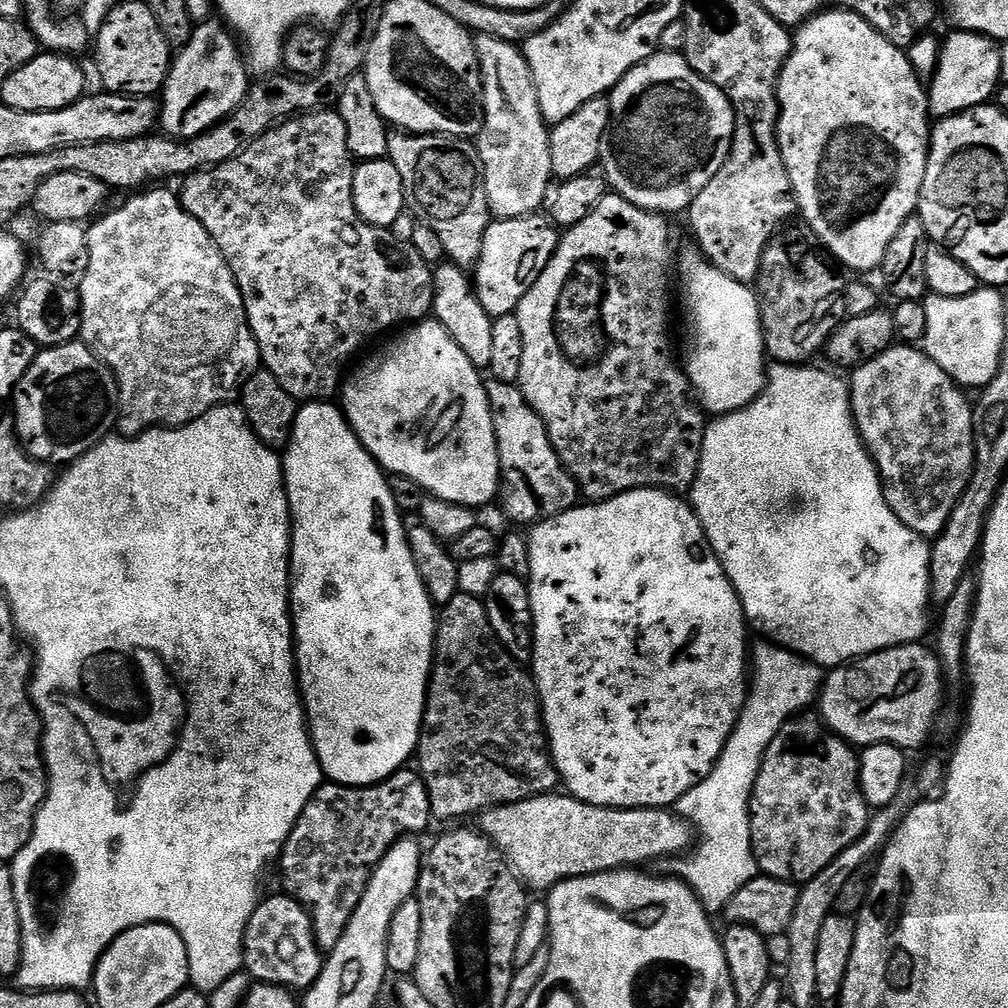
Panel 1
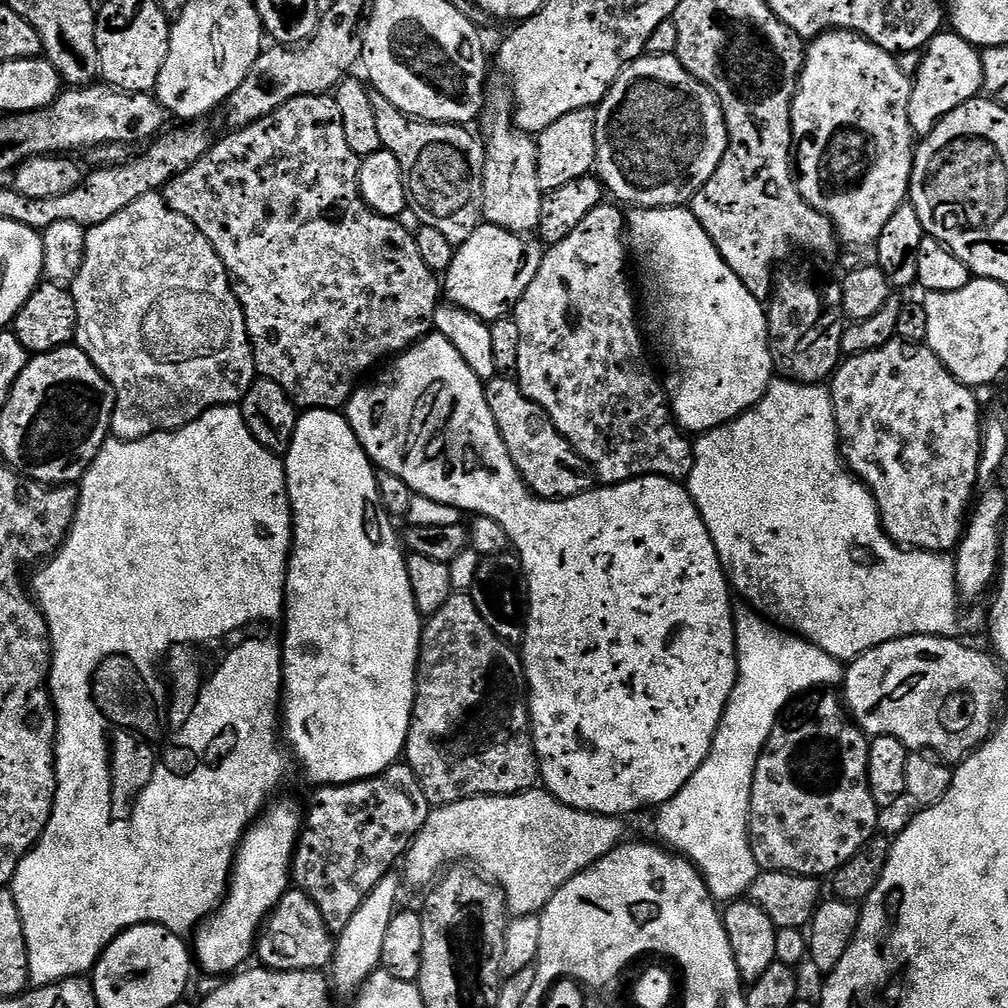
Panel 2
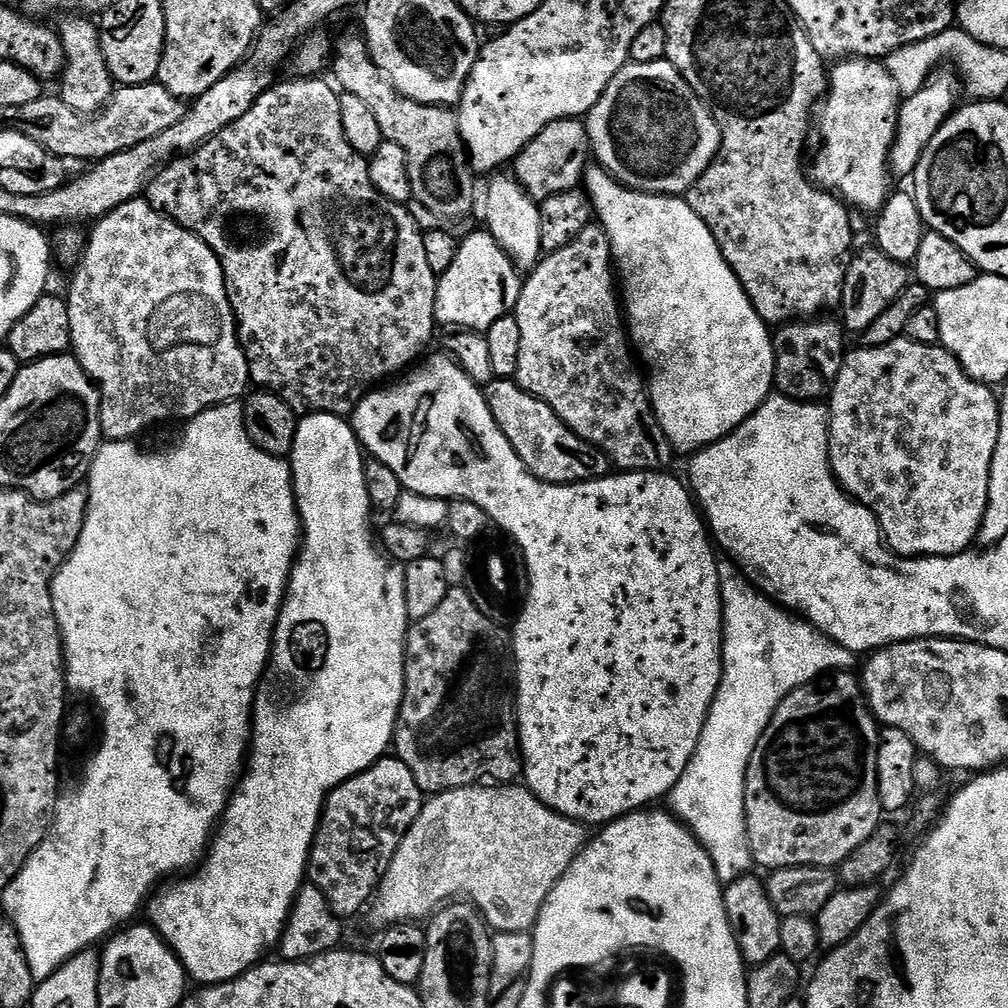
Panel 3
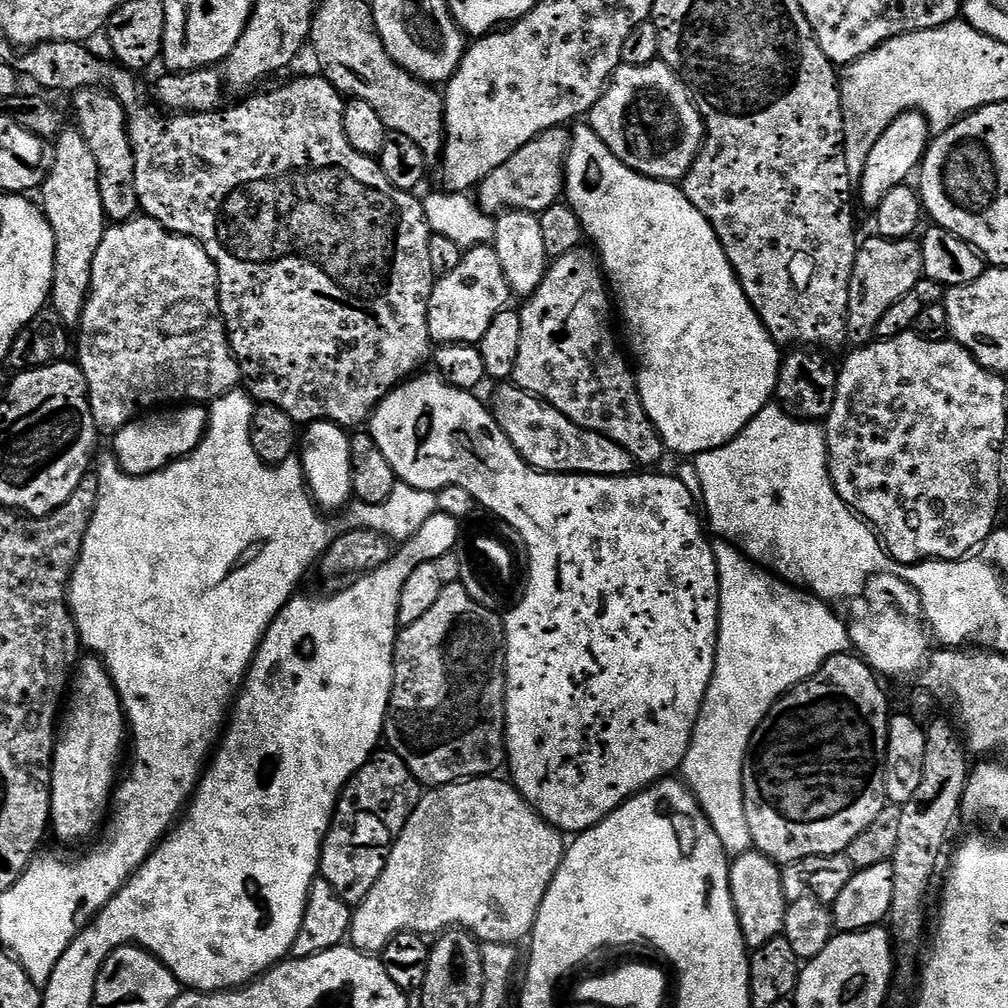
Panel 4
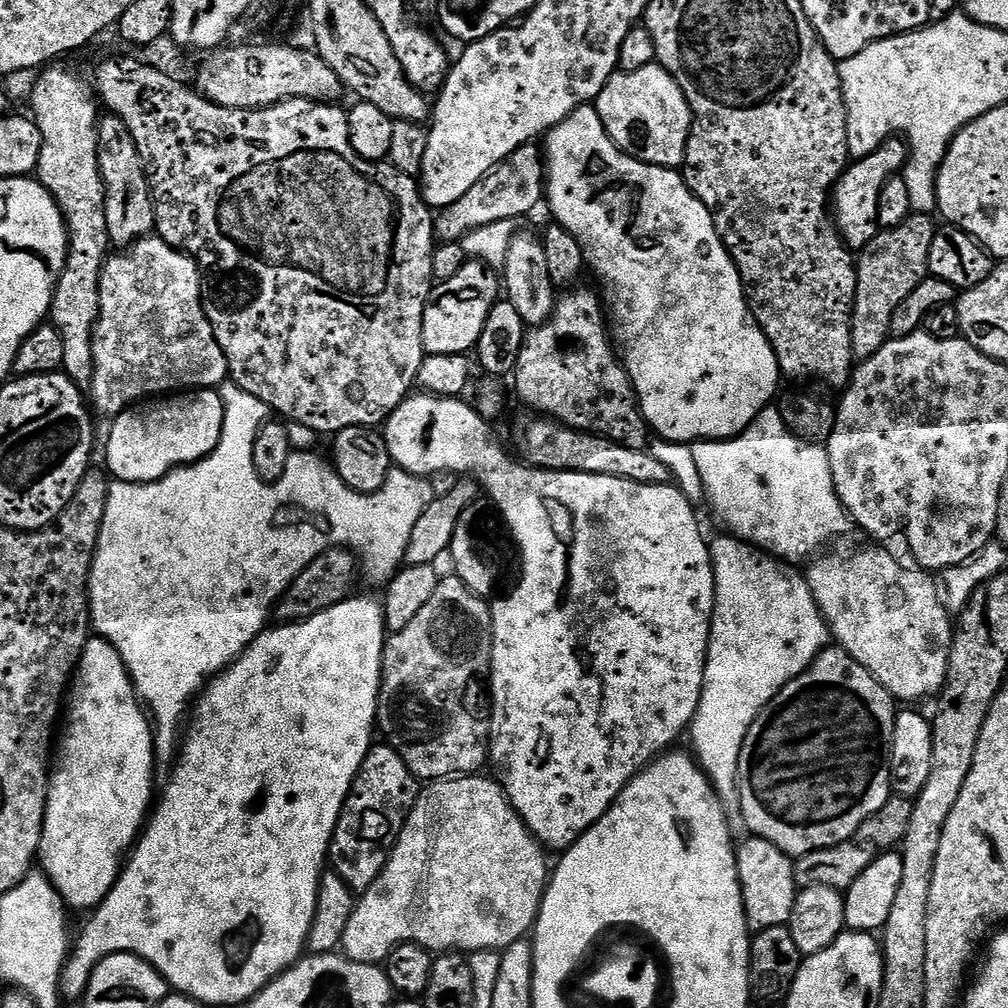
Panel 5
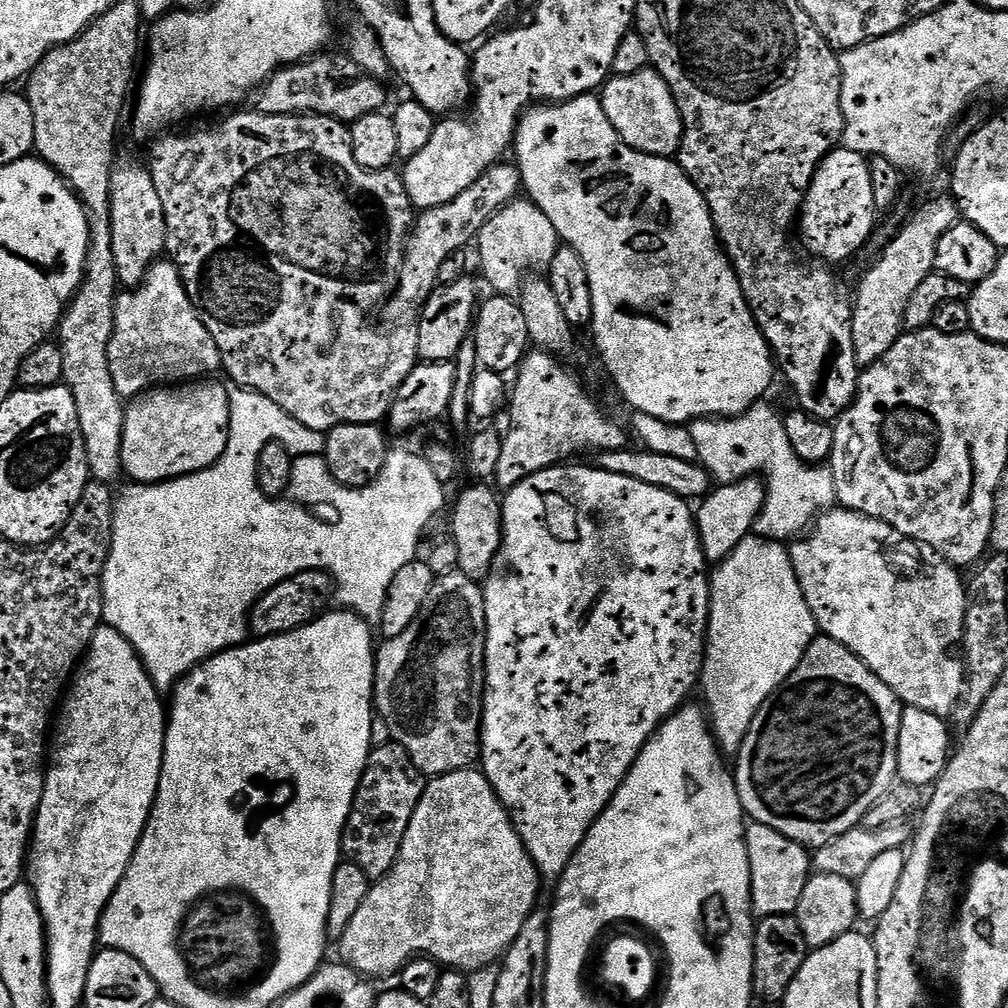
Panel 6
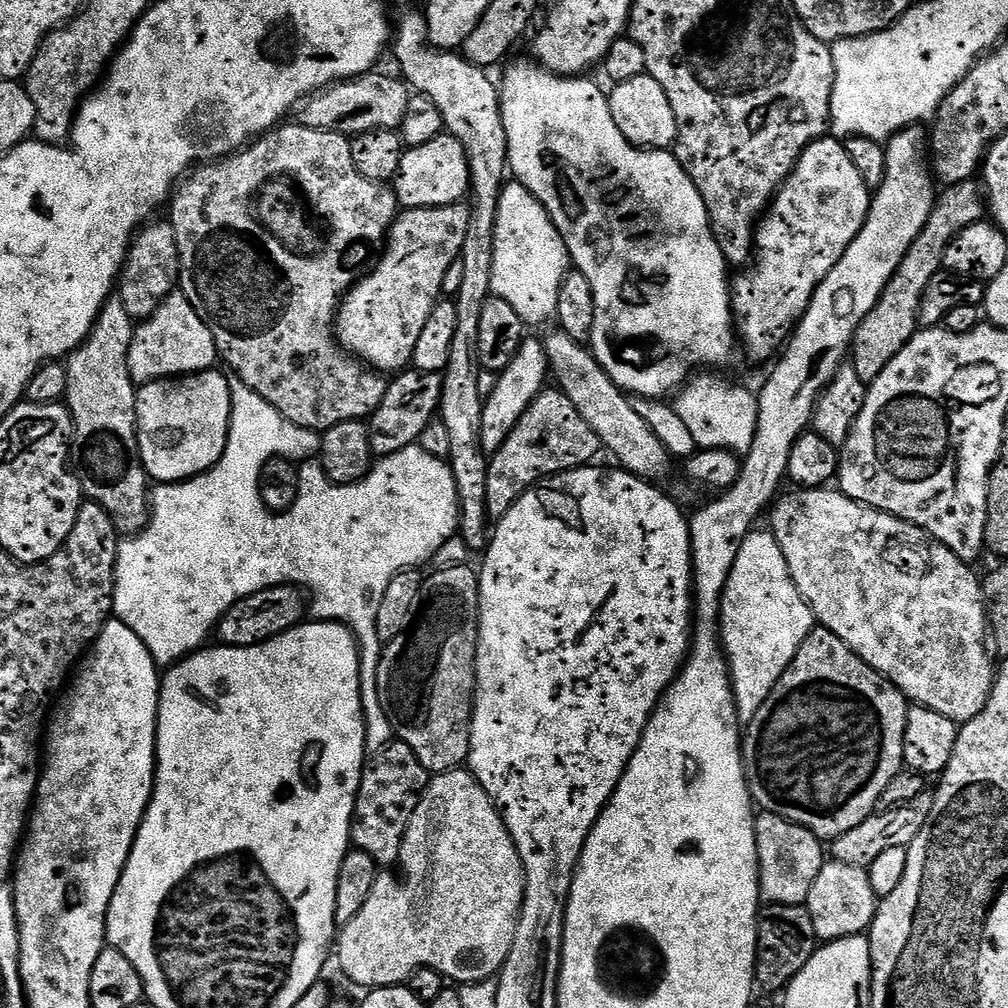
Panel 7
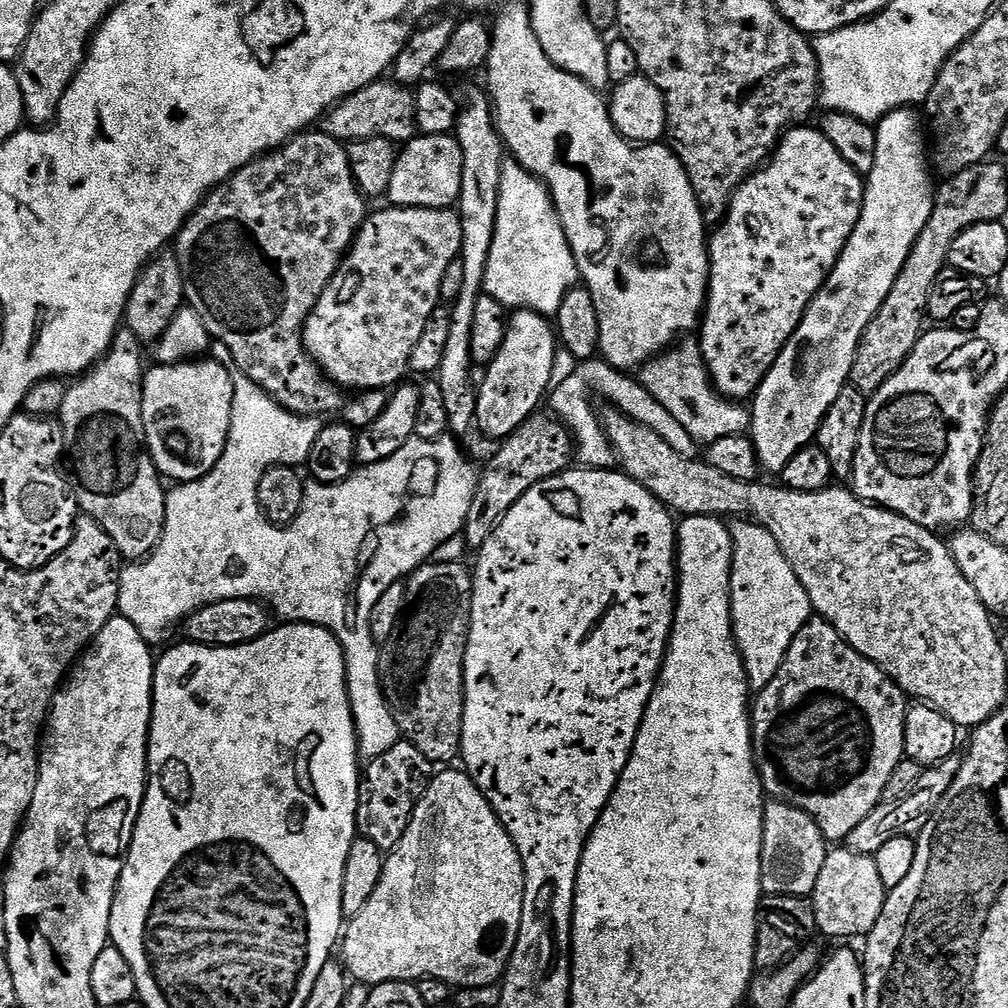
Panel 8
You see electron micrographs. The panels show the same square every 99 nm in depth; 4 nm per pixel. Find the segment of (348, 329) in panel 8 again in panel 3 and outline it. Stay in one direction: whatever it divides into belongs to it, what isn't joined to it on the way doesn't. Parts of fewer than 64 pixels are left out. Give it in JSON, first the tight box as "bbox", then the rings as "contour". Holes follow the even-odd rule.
{"bbox":[514,118,590,202],"contour":[[[569,118],[550,122],[538,138],[534,138],[518,153],[514,161],[514,175],[520,185],[528,191],[530,198],[537,202],[562,194],[566,190],[580,188],[584,170],[590,164],[588,126],[583,119]]]}

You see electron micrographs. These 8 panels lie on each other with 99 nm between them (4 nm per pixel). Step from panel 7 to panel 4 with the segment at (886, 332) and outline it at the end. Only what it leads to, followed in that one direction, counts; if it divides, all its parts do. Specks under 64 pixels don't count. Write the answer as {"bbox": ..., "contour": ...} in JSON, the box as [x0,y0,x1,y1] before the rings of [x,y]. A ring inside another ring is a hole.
{"bbox":[848,234,924,346],"contour":[[[875,234],[869,236],[869,240],[865,244],[863,241],[856,249],[848,291],[848,340],[856,346],[873,343],[882,314],[886,314],[902,294],[910,294],[924,276],[919,239],[887,240]]]}

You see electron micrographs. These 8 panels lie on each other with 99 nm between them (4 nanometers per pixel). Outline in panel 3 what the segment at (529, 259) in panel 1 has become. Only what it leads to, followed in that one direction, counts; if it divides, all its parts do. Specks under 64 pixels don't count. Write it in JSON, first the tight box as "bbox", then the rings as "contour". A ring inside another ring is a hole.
{"bbox":[436,230,522,333],"contour":[[[487,230],[472,232],[460,240],[460,249],[450,270],[446,270],[446,274],[439,276],[436,281],[436,323],[443,327],[445,324],[448,330],[487,333],[488,328],[498,322],[498,318],[515,309],[521,283],[522,276],[515,262],[509,258],[506,250],[502,250],[502,246],[498,246],[496,239]]]}

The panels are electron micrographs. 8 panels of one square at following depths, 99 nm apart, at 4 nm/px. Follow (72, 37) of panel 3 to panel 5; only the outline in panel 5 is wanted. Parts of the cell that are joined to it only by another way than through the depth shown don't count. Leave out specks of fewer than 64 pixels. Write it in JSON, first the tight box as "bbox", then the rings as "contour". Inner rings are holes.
{"bbox":[96,114,156,250],"contour":[[[115,114],[101,115],[96,129],[98,130],[98,166],[104,183],[106,198],[106,230],[108,242],[113,249],[123,250],[138,243],[146,236],[153,235],[156,227],[156,211],[152,205],[152,192],[148,188],[148,173],[142,158],[138,154],[138,146],[134,146],[134,134],[126,130],[126,122]]]}

